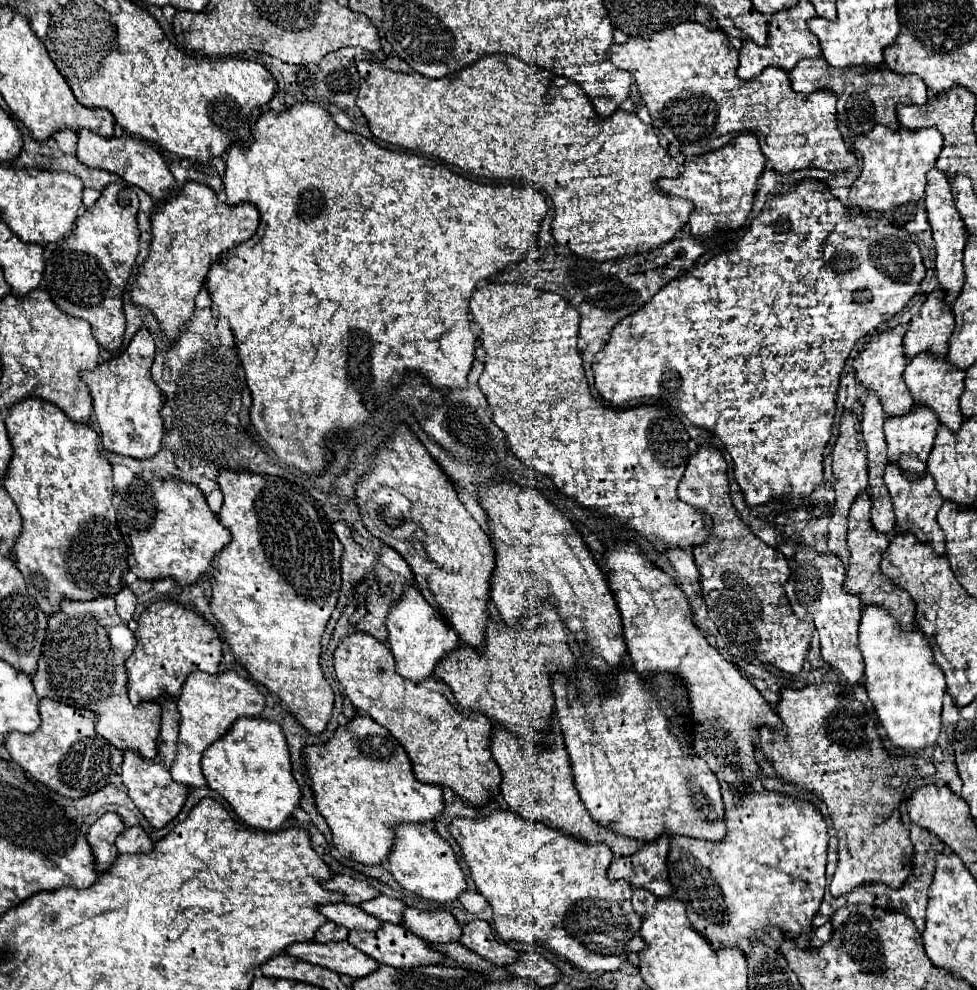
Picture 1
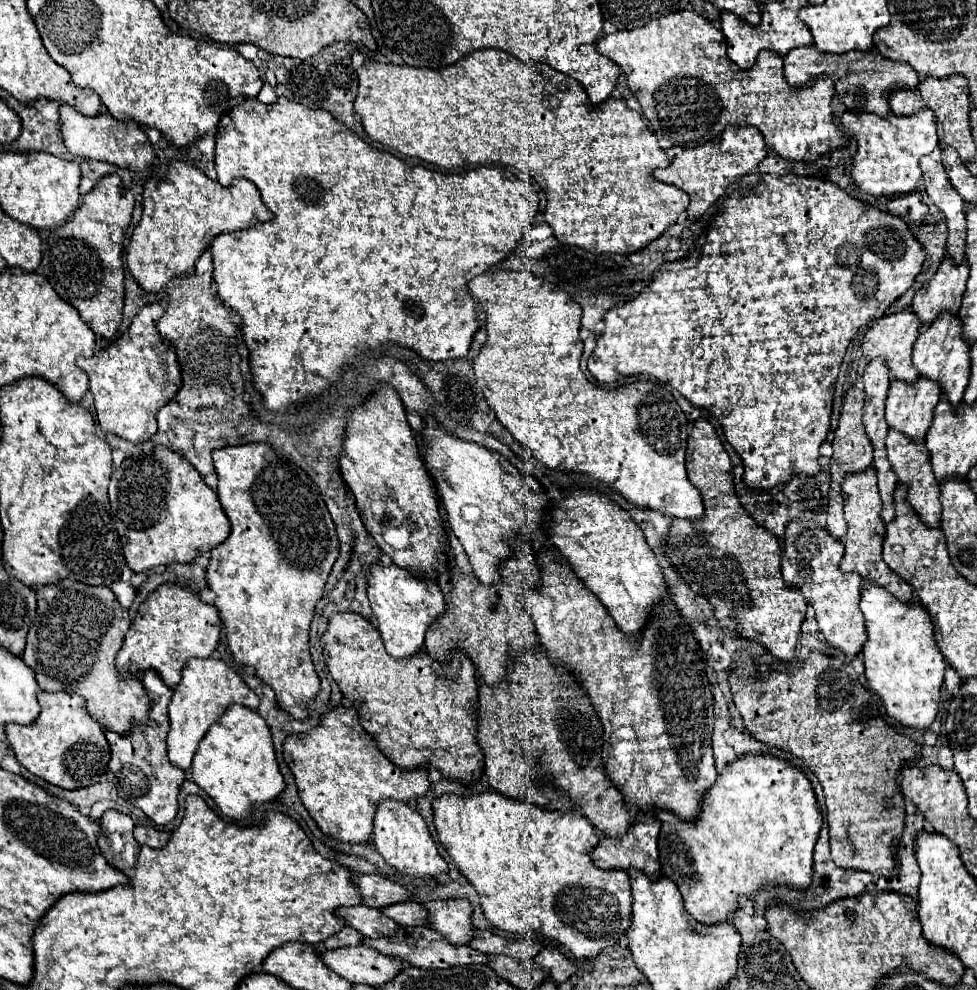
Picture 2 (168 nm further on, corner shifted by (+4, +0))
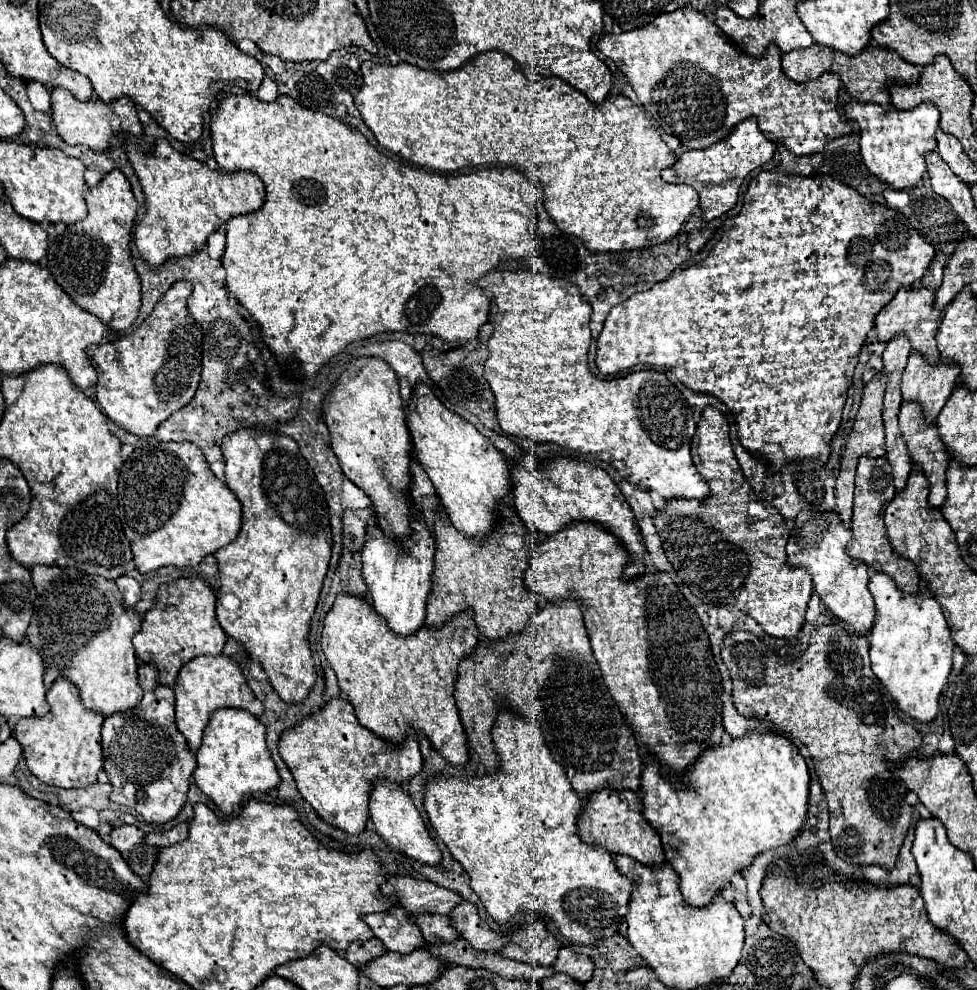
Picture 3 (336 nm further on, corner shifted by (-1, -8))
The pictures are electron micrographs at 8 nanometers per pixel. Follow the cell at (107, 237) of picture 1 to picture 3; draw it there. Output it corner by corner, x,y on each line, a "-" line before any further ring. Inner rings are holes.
122,170
108,172
96,186
86,190
86,204
88,204
88,216
76,224
68,224
62,236
56,236
54,244
48,248
48,268
56,282
62,286
62,290
84,310
98,316
104,324
108,324
112,330
126,330
132,326
132,322
138,316
142,292
140,292
140,278
134,270
132,262
132,226
136,218
136,198
132,194
130,182
122,174

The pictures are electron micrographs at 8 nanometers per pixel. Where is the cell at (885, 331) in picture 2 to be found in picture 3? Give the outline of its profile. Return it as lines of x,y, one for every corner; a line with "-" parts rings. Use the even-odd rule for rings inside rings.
912,286
912,288
900,288
900,292
894,296
892,302
888,302
876,316
874,326
878,332
878,338
882,342
890,340
896,334
908,334
910,344
914,350
922,352
930,362
936,362
940,358
938,344
936,344
936,332
940,326
940,320
944,318
940,310
934,308
936,292
934,288
924,288
924,286

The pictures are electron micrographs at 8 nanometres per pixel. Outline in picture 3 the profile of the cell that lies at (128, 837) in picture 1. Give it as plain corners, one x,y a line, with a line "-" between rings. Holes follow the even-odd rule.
180,822
180,824
176,824
170,830
148,834
146,836
146,842
150,846
156,846
156,848
166,848
166,846
172,846
172,844
178,844
178,842
186,840
186,836
188,836
188,824
186,822

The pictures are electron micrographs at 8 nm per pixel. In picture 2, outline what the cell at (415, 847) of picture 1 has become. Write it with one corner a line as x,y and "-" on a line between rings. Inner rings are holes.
385,800
379,804
379,808
375,812
373,844
375,844
375,850
385,858
385,862
391,864
391,868
395,868
397,872
403,872
407,876
421,878
421,880
433,880
433,878
449,872
447,862
439,854
433,838
427,830
427,824
423,822
421,814
415,808
411,808
409,804
395,802
395,800

